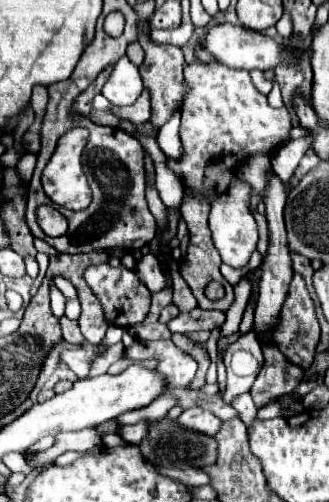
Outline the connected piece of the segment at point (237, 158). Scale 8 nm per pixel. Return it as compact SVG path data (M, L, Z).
M188 64L184 68L184 82L188 84L188 92L184 94L184 110L182 110L182 126L180 126L180 142L182 142L182 156L168 158L166 164L174 170L176 178L180 180L186 192L196 196L206 196L210 200L210 232L214 246L220 250L222 262L232 268L248 266L252 252L256 250L258 230L254 216L250 212L250 198L252 186L244 182L238 172L254 154L272 154L276 148L286 146L290 142L292 130L292 116L286 106L272 108L268 104L268 96L258 92L252 84L250 74L246 70L234 70L224 64Z

